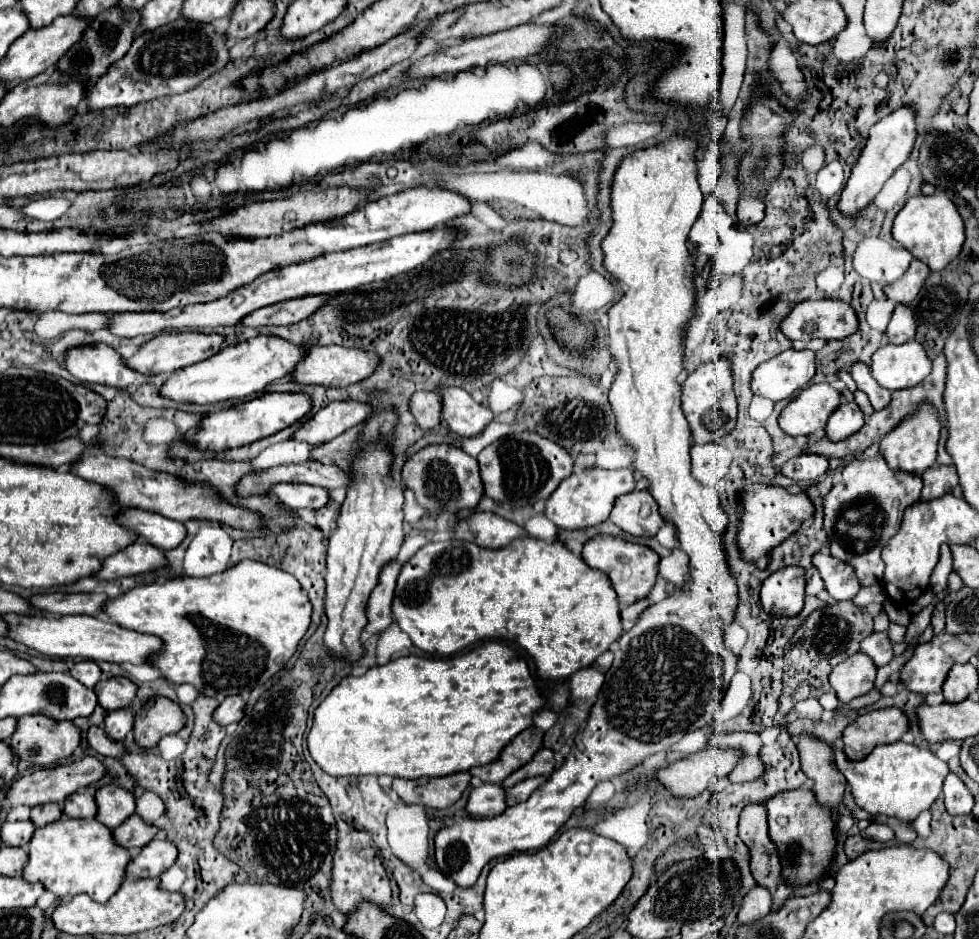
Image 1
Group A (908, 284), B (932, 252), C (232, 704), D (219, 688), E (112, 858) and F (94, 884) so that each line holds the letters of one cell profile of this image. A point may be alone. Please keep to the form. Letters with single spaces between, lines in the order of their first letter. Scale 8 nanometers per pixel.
A
B
C
D
E F

